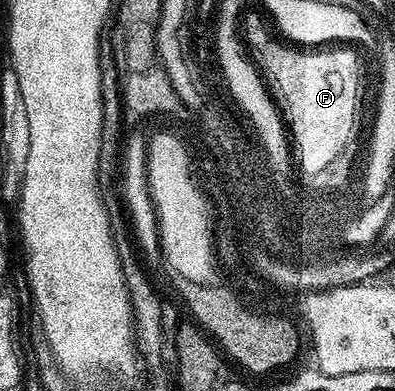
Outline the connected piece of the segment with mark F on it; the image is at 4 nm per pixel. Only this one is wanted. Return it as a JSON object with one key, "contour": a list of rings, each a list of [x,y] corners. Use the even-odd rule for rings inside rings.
{"contour":[[[257,18],[244,19],[243,38],[252,61],[259,67],[259,73],[273,101],[277,103],[277,109],[281,112],[292,146],[301,150],[301,157],[298,159],[301,171],[304,173],[314,171],[319,164],[330,162],[335,148],[339,148],[341,141],[349,135],[351,91],[357,86],[357,74],[353,71],[351,63],[359,57],[358,51],[347,50],[351,48],[317,48],[312,51],[314,54],[304,54],[306,52],[304,49],[294,48],[284,41],[276,42],[269,35],[268,28]]]}

